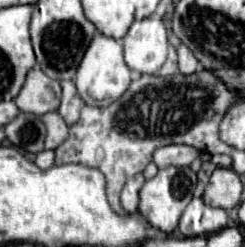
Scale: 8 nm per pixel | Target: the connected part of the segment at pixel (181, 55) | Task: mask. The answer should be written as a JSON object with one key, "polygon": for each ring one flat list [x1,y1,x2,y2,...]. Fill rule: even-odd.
{"polygon":[[178,45,178,69,184,75,192,75,200,69,200,63,196,61,196,57,190,53,186,45]]}

